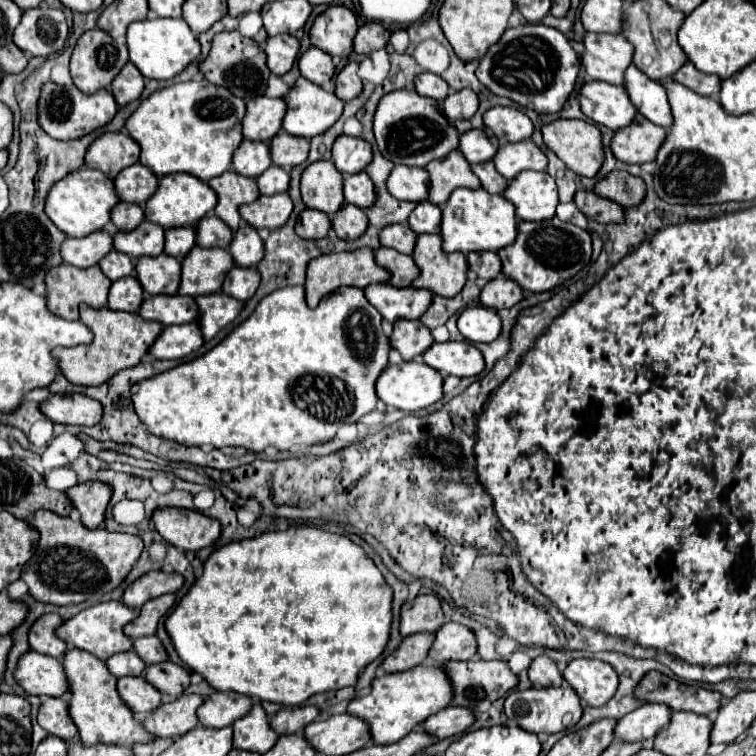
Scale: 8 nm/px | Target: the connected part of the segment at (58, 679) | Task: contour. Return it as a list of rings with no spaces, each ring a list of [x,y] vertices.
[[[29,650],[19,658],[13,676],[27,694],[35,694],[35,696],[67,694],[63,664],[57,658]]]

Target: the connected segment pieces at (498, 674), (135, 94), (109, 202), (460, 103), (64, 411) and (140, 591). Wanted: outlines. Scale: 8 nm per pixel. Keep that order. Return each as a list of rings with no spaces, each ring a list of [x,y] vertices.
[[[469,660],[443,664],[453,686],[451,706],[475,710],[481,700],[495,702],[517,686],[517,676],[503,660]]]
[[[129,62],[111,84],[111,90],[113,90],[117,104],[125,106],[125,104],[137,100],[143,92],[143,84],[145,84],[143,76],[139,76],[139,70]]]
[[[81,168],[53,184],[47,196],[45,212],[61,232],[65,232],[71,238],[83,238],[83,236],[89,236],[91,232],[99,232],[105,228],[105,224],[111,220],[111,208],[117,202],[119,202],[119,196],[109,176],[103,176],[103,172],[99,170]]]
[[[471,88],[467,90],[459,90],[453,92],[445,98],[443,102],[443,114],[455,122],[455,120],[467,120],[471,116],[475,116],[475,112],[479,110],[479,98],[475,96],[475,92],[471,92]]]
[[[57,394],[41,404],[47,418],[65,426],[91,426],[103,418],[101,404],[83,394]]]
[[[149,572],[137,578],[131,586],[125,588],[123,592],[123,602],[131,608],[141,608],[147,600],[157,598],[161,594],[177,592],[183,584],[183,578],[177,572]]]

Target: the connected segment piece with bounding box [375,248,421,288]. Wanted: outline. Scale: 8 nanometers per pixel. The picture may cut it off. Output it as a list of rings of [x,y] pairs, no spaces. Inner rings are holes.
[[[379,248],[377,254],[375,254],[375,260],[377,260],[379,266],[383,266],[391,272],[389,282],[391,282],[391,286],[397,286],[397,288],[411,286],[411,282],[421,272],[411,256],[405,256],[397,250],[391,250],[391,248]]]

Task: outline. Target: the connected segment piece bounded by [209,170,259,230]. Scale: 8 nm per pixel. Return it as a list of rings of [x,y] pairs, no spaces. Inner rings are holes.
[[[227,170],[225,174],[211,178],[209,186],[217,192],[217,206],[215,206],[215,214],[231,228],[235,230],[239,226],[239,208],[243,204],[249,204],[253,200],[257,200],[259,196],[259,188],[257,182],[253,178],[241,176],[235,170]]]

